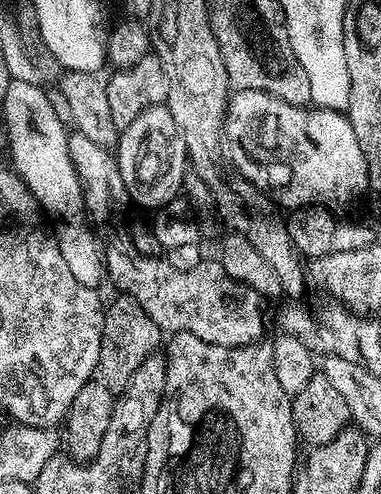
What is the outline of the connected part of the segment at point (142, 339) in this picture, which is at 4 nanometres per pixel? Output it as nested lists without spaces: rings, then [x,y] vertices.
[[[123,293],[115,296],[117,299],[112,304],[107,304],[104,312],[104,324],[102,325],[102,345],[100,346],[100,356],[96,366],[99,378],[112,390],[119,393],[124,390],[124,386],[134,377],[134,369],[146,361],[146,357],[157,354],[162,338],[162,332],[154,321],[150,321],[150,313],[138,305],[129,295]]]

